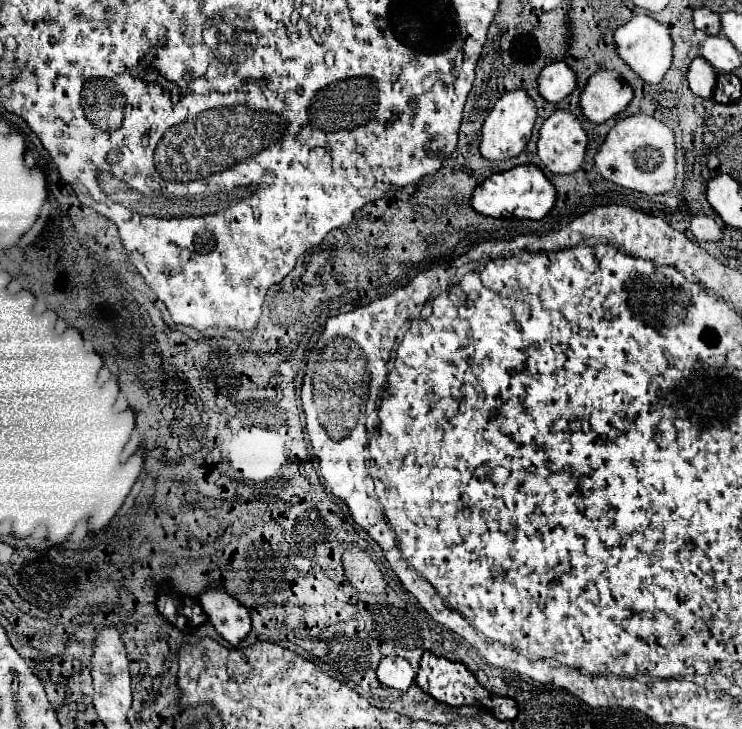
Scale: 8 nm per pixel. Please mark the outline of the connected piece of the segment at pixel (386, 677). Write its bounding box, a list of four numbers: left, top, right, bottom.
[377,656,415,692]

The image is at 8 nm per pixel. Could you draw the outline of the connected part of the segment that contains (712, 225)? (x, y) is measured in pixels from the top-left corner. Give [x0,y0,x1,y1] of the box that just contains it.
[691,216,723,242]

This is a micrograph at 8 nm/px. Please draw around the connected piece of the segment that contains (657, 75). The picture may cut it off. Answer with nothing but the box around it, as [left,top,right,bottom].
[615,14,673,84]

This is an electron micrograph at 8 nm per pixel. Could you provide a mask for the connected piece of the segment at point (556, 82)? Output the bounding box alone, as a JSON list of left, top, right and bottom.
[539,60,577,102]

